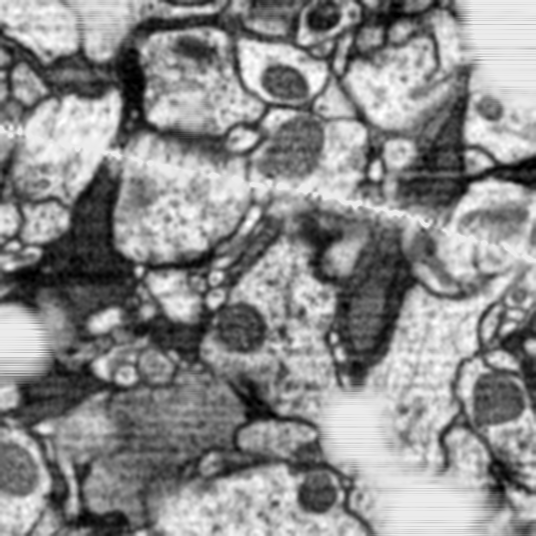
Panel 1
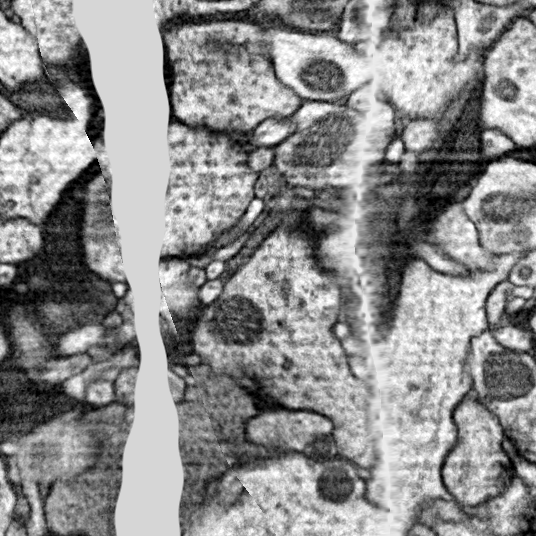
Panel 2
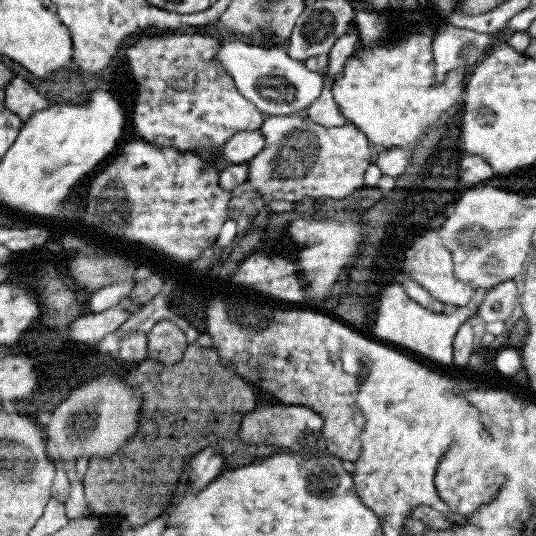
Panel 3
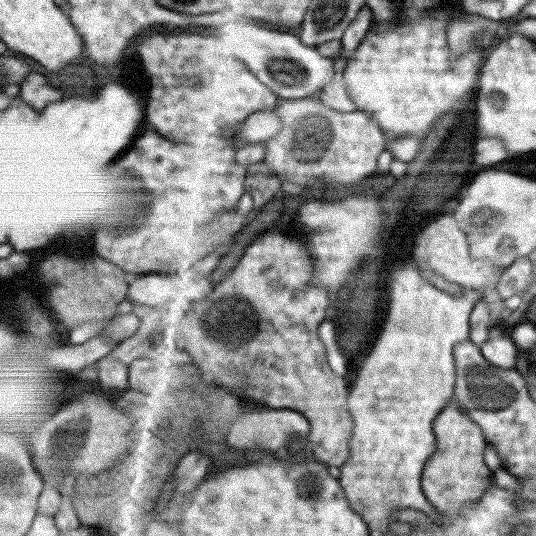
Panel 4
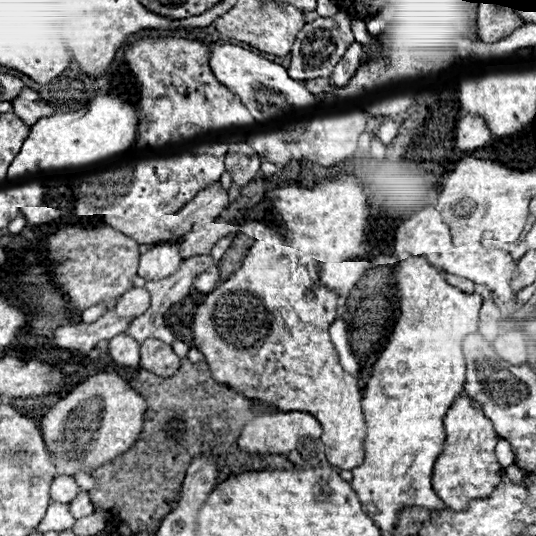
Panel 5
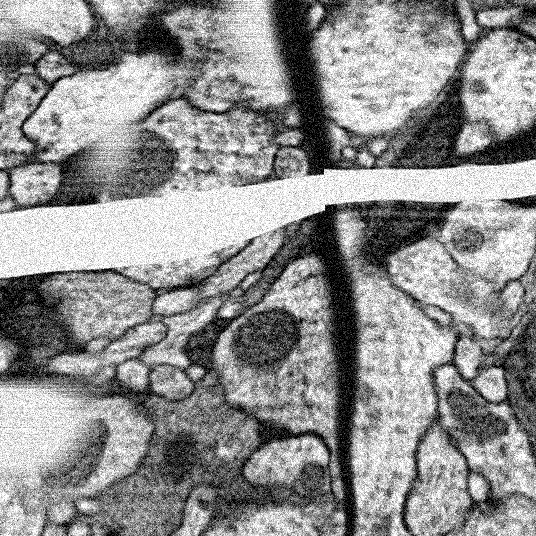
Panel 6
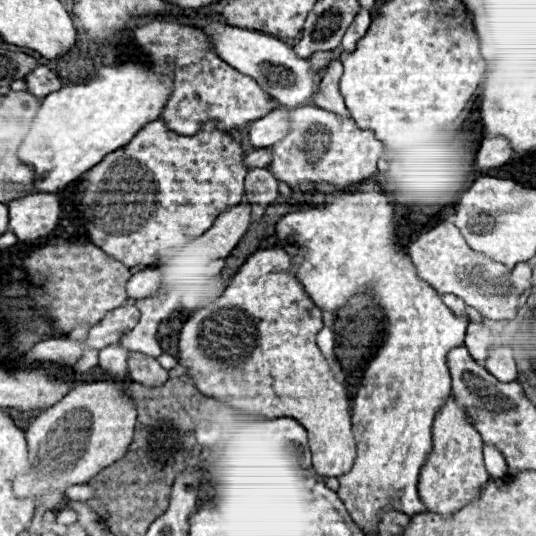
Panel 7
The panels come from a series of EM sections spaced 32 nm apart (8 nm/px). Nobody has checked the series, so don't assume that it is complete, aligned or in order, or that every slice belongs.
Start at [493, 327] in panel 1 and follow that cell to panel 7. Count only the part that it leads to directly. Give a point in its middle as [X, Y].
[479, 340]

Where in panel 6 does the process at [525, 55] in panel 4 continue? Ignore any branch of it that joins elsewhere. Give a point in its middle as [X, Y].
[507, 77]

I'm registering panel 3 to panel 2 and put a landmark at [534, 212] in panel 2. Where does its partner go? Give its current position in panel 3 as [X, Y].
[509, 242]

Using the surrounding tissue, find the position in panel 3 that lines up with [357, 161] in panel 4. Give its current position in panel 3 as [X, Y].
[345, 174]

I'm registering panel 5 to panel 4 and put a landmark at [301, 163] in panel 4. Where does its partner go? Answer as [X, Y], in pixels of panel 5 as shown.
[281, 144]

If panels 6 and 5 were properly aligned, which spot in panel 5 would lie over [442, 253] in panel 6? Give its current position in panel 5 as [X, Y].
[440, 223]

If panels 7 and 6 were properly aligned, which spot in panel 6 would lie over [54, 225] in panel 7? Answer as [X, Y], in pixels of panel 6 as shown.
[55, 191]

